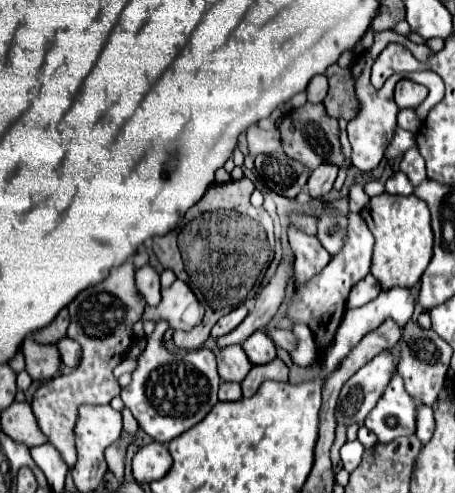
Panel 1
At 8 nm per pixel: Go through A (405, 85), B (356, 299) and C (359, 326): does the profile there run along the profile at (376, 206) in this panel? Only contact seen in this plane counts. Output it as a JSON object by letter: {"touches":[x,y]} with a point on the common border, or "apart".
{"A":"apart","B":{"touches":[377,279]},"C":{"touches":[396,286]}}

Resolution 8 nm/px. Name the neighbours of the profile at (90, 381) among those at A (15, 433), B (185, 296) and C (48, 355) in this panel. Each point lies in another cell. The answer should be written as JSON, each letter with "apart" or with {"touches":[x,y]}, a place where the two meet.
{"A":{"touches":[38,424]},"B":{"touches":[143,312]},"C":{"touches":[52,377]}}

